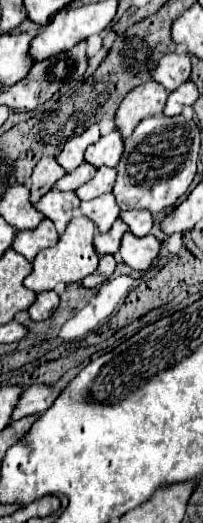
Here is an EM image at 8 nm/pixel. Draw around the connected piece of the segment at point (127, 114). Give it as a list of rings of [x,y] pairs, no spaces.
[[[153,80],[131,90],[115,112],[115,128],[119,130],[121,138],[123,140],[129,138],[129,134],[133,132],[133,126],[137,126],[137,122],[141,122],[141,118],[163,112],[167,96],[169,96],[169,92],[161,90],[161,86],[157,86],[157,82],[153,82]]]

